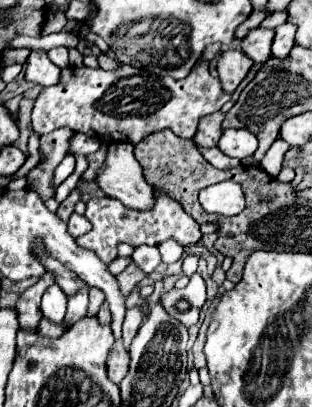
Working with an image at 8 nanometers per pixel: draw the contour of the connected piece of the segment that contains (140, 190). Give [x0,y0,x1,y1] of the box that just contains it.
[97,142,155,210]

